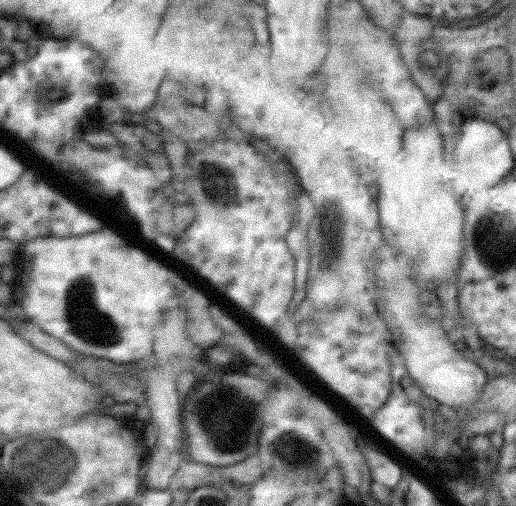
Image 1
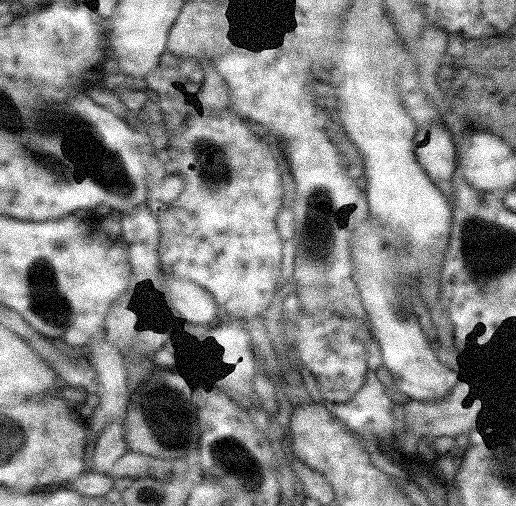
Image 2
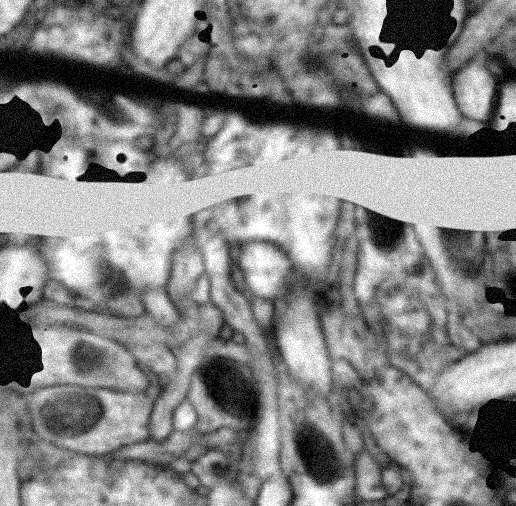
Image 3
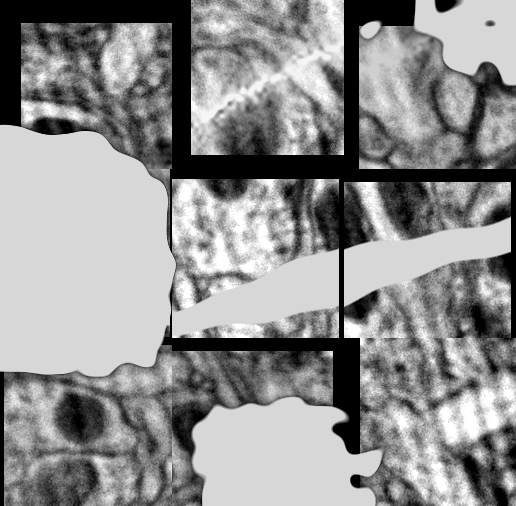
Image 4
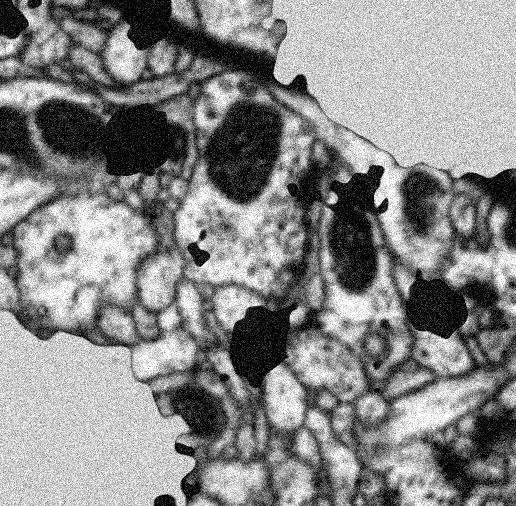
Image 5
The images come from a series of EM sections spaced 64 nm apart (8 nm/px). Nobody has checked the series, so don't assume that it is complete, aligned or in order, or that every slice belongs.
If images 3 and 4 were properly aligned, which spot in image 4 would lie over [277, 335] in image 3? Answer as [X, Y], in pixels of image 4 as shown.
[246, 382]

